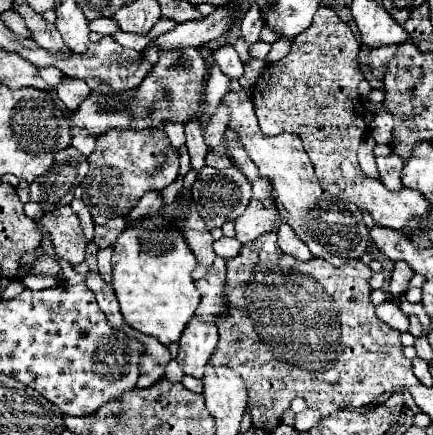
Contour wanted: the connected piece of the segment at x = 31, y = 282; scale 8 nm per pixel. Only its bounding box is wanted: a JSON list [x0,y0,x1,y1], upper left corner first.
[22,274,60,290]

